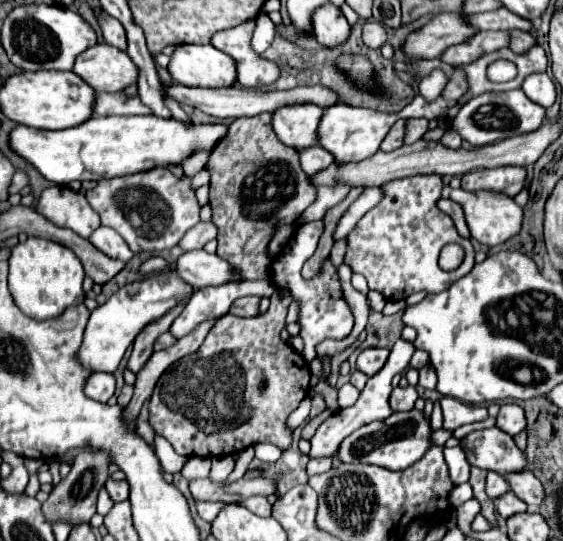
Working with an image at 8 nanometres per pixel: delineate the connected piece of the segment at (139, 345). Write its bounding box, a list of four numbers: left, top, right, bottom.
[128,307,182,373]

